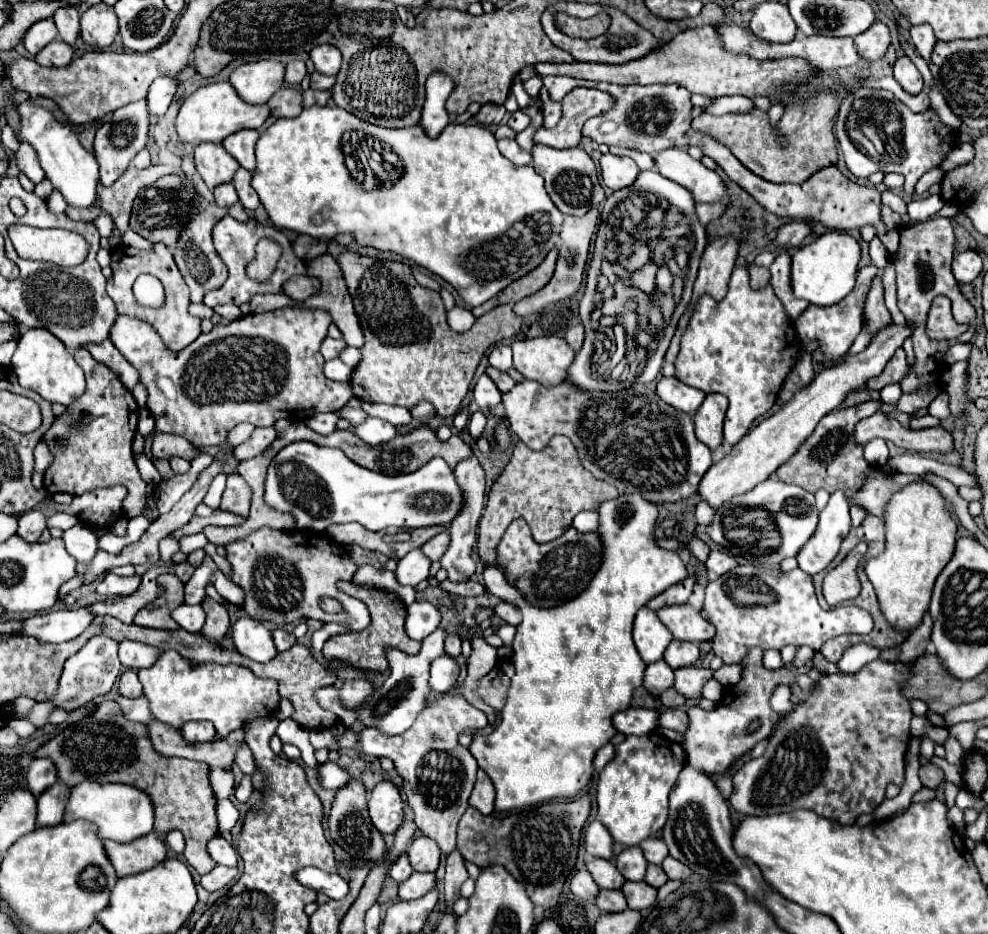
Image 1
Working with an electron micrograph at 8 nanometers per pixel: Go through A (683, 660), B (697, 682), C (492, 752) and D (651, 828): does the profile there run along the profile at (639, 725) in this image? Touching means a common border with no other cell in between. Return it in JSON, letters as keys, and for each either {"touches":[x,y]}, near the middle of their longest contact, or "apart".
{"A":"apart","B":"apart","C":{"touches":[615,714]},"D":{"touches":[641,735]}}

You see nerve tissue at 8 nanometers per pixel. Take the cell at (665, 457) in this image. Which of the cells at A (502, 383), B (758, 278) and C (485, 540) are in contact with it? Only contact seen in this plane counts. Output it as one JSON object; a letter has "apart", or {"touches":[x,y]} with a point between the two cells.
{"A":{"touches":[510,389]},"B":"apart","C":{"touches":[578,456]}}

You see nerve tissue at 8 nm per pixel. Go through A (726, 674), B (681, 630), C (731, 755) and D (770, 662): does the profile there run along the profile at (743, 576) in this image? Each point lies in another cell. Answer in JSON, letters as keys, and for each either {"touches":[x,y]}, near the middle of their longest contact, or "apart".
{"A":{"touches":[733,663]},"B":{"touches":[710,622]},"C":{"touches":[748,653]},"D":{"touches":[771,649]}}

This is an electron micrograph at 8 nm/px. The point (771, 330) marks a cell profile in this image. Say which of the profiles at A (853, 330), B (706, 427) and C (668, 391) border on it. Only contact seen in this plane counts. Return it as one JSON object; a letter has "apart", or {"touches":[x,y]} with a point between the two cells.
{"A":{"touches":[797,334]},"B":{"touches":[725,412]},"C":{"touches":[688,385]}}

